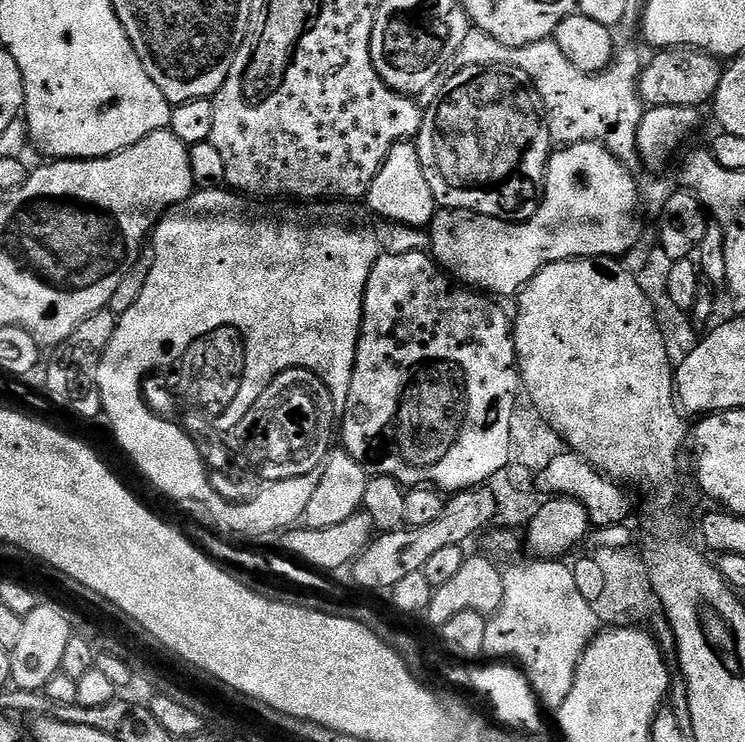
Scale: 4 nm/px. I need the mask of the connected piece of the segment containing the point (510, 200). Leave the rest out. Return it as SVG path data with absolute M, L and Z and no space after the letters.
M487 64L486 66L460 68L452 77L450 76L439 85L441 88L440 93L436 96L436 101L424 108L424 121L414 141L418 150L418 158L422 162L422 174L426 174L426 182L430 182L430 194L434 194L437 205L444 210L489 216L491 220L504 220L507 224L527 224L528 220L534 218L534 214L540 209L540 200L544 197L544 183L548 173L548 158L554 151L550 126L544 115L542 94L538 94L531 78L522 74L522 70L509 64Z

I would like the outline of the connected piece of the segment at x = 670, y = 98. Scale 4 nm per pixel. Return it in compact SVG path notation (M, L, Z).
M665 48L655 53L652 61L645 63L640 69L640 98L645 105L655 106L686 106L687 108L700 108L704 103L711 101L716 95L718 86L722 82L725 65L717 57L708 52L699 52L697 48Z

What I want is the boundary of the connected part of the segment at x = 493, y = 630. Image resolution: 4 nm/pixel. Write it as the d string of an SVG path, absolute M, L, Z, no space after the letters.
M539 558L531 562L503 569L504 601L498 611L487 617L484 656L500 662L515 661L543 707L559 710L566 694L570 694L570 686L574 686L580 656L601 631L602 622L594 614L593 604L578 594L567 563Z

